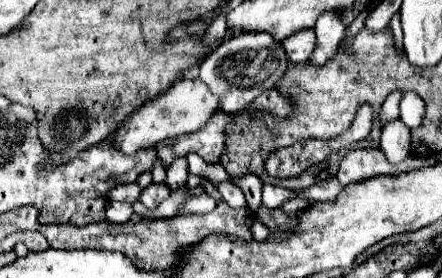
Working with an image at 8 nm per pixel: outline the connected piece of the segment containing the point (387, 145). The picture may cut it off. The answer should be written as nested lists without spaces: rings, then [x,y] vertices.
[[[389,121],[383,125],[381,149],[391,163],[401,163],[411,155],[411,129],[401,121]]]

